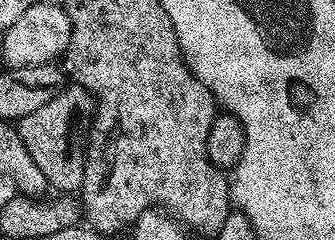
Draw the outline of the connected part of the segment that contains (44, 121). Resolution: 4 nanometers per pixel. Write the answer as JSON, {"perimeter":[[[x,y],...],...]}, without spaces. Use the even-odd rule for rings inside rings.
{"perimeter":[[[66,84],[59,94],[48,100],[48,104],[43,104],[36,108],[36,112],[28,112],[28,116],[17,119],[20,140],[24,140],[24,148],[28,148],[32,161],[39,166],[40,172],[44,172],[44,180],[48,180],[51,191],[61,192],[66,196],[81,191],[86,151],[83,135],[78,135],[78,125],[85,114],[87,117],[93,113],[94,98],[90,93],[80,85]]]}

